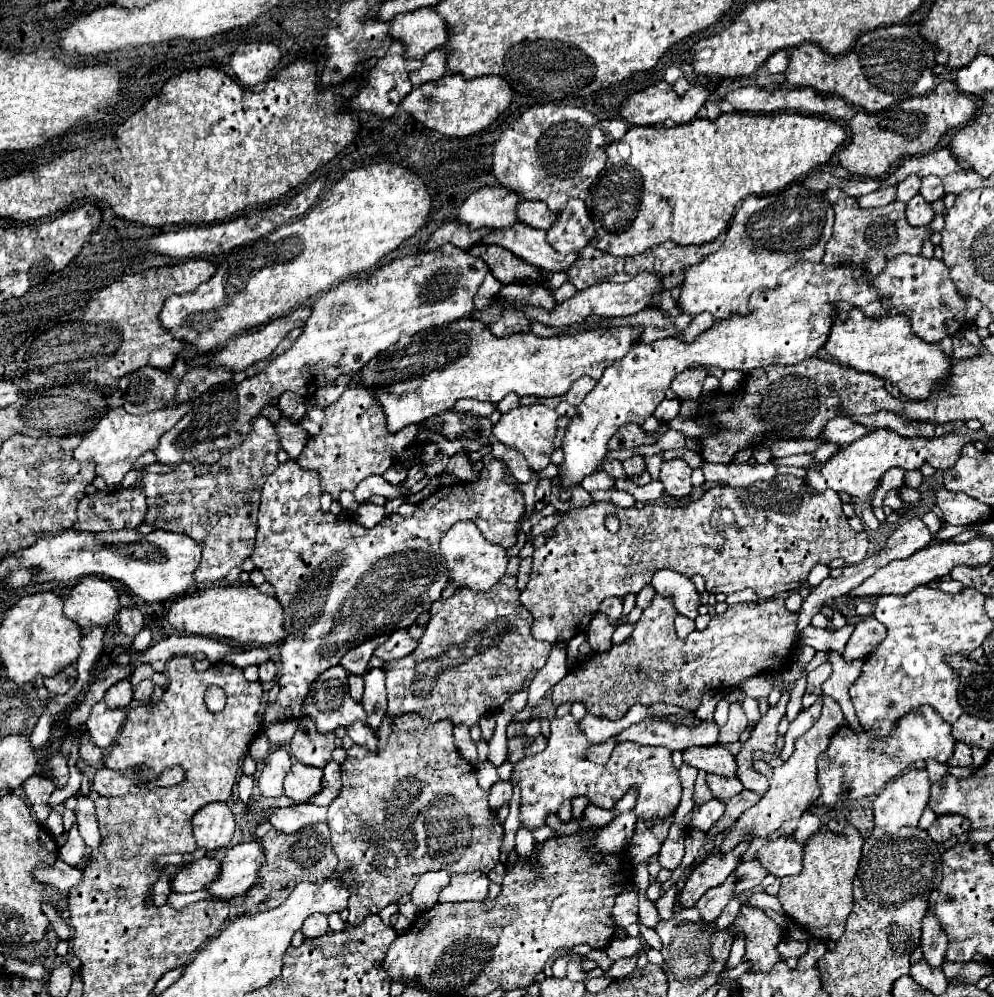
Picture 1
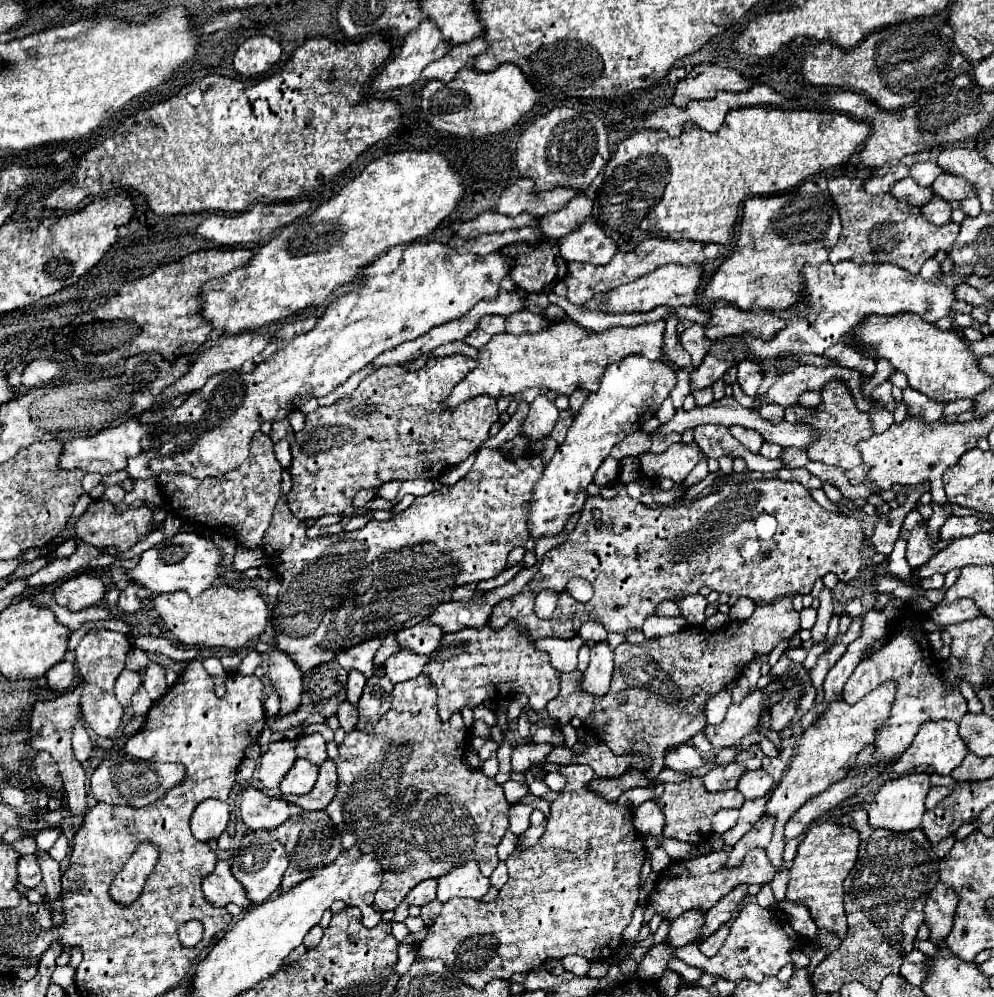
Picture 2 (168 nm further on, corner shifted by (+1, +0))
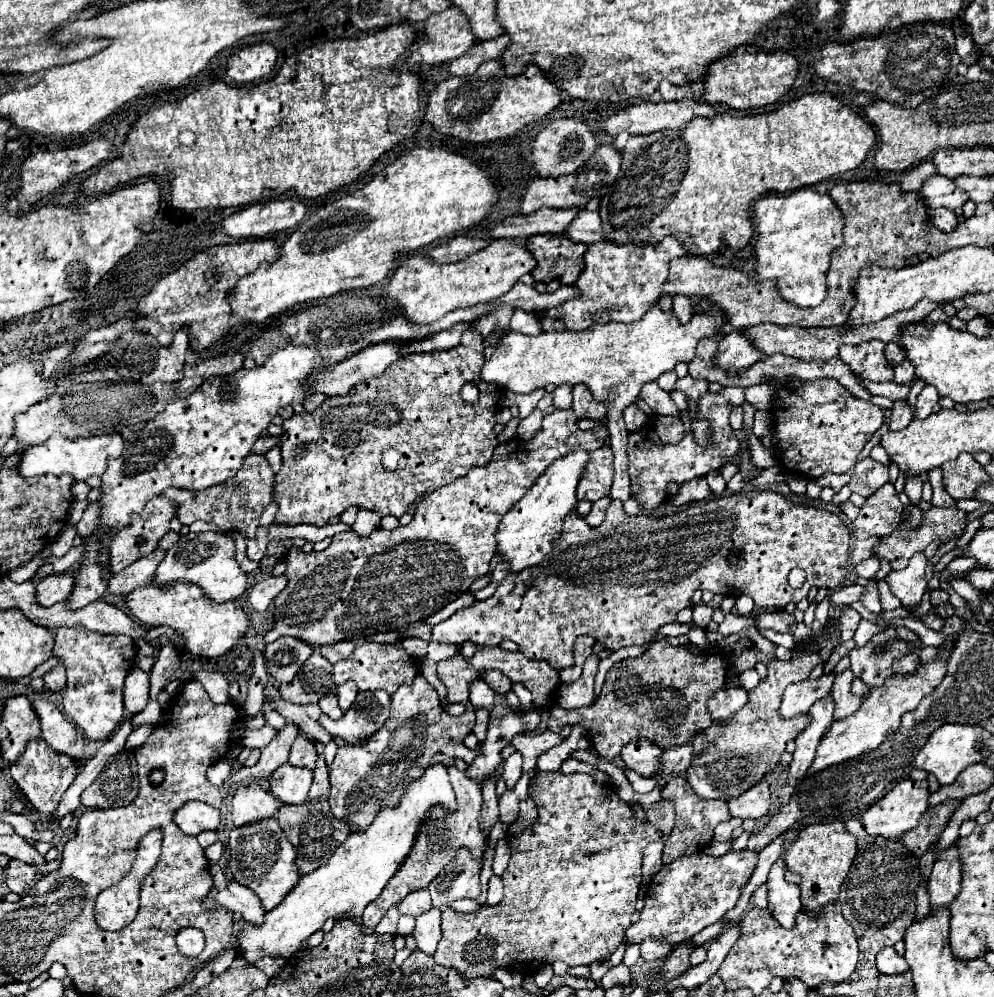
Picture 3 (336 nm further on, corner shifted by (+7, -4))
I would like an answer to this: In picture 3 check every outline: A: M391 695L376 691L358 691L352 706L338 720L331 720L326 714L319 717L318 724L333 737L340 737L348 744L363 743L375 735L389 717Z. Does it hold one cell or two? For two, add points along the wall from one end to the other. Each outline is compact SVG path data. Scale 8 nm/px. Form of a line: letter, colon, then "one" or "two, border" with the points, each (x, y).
A: one

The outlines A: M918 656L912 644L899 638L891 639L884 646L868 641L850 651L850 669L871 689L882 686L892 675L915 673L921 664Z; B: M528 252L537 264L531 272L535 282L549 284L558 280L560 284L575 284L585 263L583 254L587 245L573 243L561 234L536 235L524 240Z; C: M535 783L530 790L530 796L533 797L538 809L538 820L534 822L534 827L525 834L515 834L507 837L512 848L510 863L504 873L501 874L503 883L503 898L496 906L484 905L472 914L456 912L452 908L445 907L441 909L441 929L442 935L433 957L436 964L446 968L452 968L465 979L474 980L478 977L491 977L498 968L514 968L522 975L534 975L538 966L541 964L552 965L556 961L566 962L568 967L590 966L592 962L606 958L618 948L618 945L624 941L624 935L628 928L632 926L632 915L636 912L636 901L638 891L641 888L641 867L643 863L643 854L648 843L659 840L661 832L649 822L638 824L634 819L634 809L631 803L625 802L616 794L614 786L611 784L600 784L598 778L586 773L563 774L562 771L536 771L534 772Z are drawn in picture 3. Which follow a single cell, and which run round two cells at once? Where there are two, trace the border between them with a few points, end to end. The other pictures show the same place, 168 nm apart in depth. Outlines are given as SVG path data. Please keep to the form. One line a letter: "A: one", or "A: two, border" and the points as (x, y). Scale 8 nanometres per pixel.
A: two, border (914, 652), (905, 653), (891, 663), (890, 669), (893, 674)
B: one
C: one

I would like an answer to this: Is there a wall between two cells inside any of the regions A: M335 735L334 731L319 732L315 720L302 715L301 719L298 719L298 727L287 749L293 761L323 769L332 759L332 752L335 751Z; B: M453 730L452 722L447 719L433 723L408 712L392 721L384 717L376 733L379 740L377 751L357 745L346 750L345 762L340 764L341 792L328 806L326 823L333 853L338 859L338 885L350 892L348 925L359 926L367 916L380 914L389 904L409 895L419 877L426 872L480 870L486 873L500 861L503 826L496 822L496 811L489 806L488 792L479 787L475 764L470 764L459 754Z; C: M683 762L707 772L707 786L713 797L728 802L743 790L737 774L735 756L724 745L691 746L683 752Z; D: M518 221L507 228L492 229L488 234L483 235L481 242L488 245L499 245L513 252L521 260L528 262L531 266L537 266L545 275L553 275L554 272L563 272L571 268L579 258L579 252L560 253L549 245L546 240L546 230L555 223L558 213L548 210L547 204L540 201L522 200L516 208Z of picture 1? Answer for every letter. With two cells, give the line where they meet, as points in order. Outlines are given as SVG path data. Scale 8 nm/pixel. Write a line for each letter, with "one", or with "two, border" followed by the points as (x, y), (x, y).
A: one
B: one
C: two, border (707, 773), (721, 775), (735, 777)
D: two, border (518, 221), (526, 222), (545, 231)

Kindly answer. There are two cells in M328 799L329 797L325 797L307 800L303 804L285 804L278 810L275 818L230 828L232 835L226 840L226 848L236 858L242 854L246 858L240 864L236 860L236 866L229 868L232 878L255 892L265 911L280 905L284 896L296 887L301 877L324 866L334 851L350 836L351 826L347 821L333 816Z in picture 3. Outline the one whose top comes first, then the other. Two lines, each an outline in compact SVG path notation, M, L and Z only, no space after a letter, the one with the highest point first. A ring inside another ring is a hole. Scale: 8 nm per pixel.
M329 797L307 800L303 804L285 804L278 810L277 819L284 836L294 846L295 866L300 877L304 877L320 866L324 866L334 851L344 843L351 834L351 826L347 821L333 816L328 803Z
M277 817L257 820L241 827L232 827L229 831L232 832L232 835L226 840L226 848L235 854L236 858L242 854L246 858L240 864L236 860L236 866L229 868L232 878L238 884L247 886L252 892L255 892L265 911L272 910L276 905L280 905L284 896L287 896L288 892L291 892L301 880L295 866L294 846L282 833Z

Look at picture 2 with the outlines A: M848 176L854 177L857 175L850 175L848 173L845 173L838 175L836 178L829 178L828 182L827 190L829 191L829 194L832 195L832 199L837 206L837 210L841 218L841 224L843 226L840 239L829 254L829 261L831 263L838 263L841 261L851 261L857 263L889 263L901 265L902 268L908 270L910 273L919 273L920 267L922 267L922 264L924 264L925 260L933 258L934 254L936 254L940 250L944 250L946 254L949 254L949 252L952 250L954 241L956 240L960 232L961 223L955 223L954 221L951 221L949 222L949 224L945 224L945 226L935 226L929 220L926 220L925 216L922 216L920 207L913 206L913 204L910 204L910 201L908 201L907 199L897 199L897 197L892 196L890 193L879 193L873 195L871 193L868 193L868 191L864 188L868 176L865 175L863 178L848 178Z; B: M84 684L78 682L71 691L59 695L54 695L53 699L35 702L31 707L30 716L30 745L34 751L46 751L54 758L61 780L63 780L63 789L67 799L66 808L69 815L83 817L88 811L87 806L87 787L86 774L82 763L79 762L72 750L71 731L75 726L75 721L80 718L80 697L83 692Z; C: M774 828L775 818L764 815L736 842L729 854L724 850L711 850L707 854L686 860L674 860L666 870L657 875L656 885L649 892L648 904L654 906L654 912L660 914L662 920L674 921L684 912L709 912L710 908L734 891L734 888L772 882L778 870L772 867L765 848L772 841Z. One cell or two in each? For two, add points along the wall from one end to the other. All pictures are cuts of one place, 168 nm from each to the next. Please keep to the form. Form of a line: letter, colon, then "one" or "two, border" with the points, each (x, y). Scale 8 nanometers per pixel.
A: one
B: one
C: two, border (764, 849), (753, 847), (742, 857), (738, 864), (732, 866), (727, 863), (729, 854)

